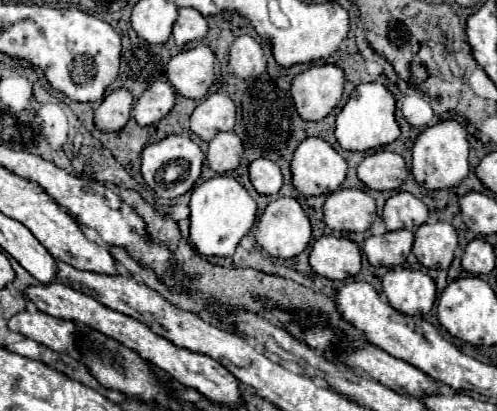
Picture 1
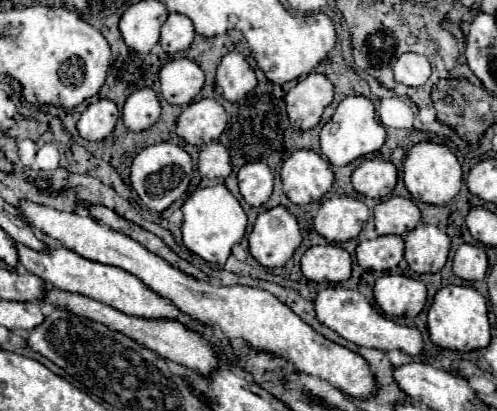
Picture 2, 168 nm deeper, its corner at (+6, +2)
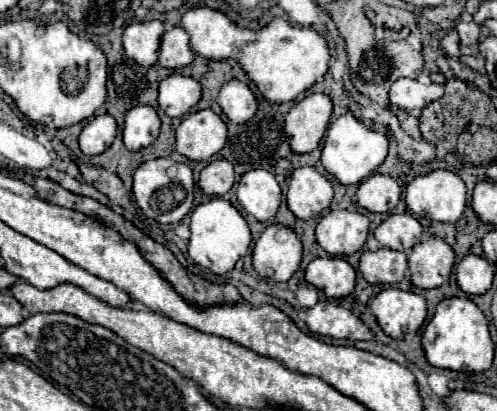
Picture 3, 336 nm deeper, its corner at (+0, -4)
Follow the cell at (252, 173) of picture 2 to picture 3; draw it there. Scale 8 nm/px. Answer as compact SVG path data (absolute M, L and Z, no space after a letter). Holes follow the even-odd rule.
M265 169L247 171L237 185L239 205L261 223L271 223L281 205L281 187Z

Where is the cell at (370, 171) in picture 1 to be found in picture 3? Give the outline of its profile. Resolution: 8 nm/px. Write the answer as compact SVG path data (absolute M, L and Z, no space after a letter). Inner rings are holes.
M371 175L361 181L357 191L357 203L371 213L391 213L401 197L401 189L395 179L387 175Z

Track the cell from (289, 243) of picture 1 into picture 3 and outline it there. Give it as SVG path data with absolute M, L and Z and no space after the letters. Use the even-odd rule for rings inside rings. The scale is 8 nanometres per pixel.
M269 225L253 247L253 269L269 281L287 281L301 263L301 241L283 225Z

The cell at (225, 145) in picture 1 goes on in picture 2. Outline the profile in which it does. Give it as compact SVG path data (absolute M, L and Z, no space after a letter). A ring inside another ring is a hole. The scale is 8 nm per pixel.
M211 141L201 149L199 155L199 165L197 165L199 173L207 179L215 179L215 177L227 177L231 173L231 159L229 159L229 151L219 143L219 141Z

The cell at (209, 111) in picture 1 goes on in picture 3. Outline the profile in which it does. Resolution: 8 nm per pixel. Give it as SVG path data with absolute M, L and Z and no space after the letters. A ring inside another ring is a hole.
M211 109L183 117L175 131L175 149L189 161L209 161L227 141L227 127Z

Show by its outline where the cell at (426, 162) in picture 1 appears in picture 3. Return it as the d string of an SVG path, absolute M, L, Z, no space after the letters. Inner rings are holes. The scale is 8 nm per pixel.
M447 169L415 177L405 193L407 209L417 217L455 223L465 209L465 183Z

